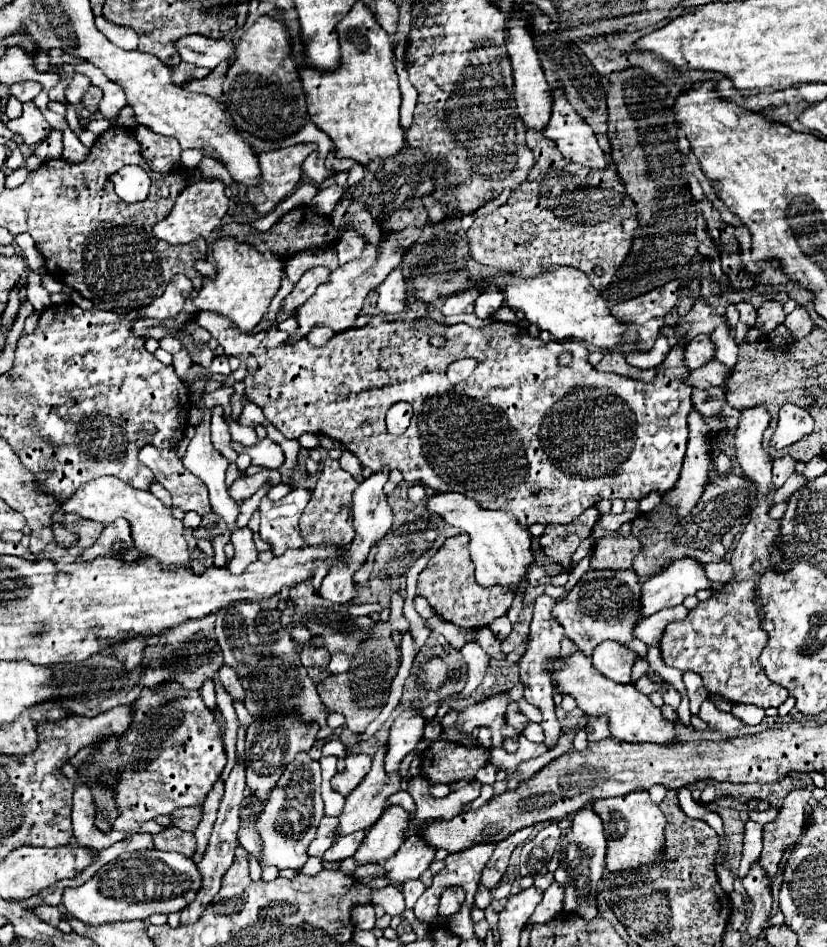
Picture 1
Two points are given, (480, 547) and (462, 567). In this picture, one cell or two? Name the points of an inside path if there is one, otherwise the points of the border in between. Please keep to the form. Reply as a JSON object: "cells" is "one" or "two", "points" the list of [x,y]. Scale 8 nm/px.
{"cells":"two","points":[[463,532],[470,537],[469,551],[477,583],[485,587],[499,584],[514,592]]}

